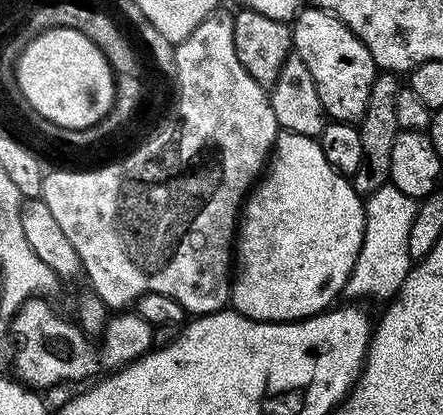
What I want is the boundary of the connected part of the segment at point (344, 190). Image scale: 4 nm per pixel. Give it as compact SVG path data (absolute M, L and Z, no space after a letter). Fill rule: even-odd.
M280 134L266 164L265 174L241 208L237 246L233 251L230 306L260 323L289 323L328 310L340 298L362 247L364 204L352 187L352 180L337 174L333 165L325 161L325 153L321 153L312 136Z

